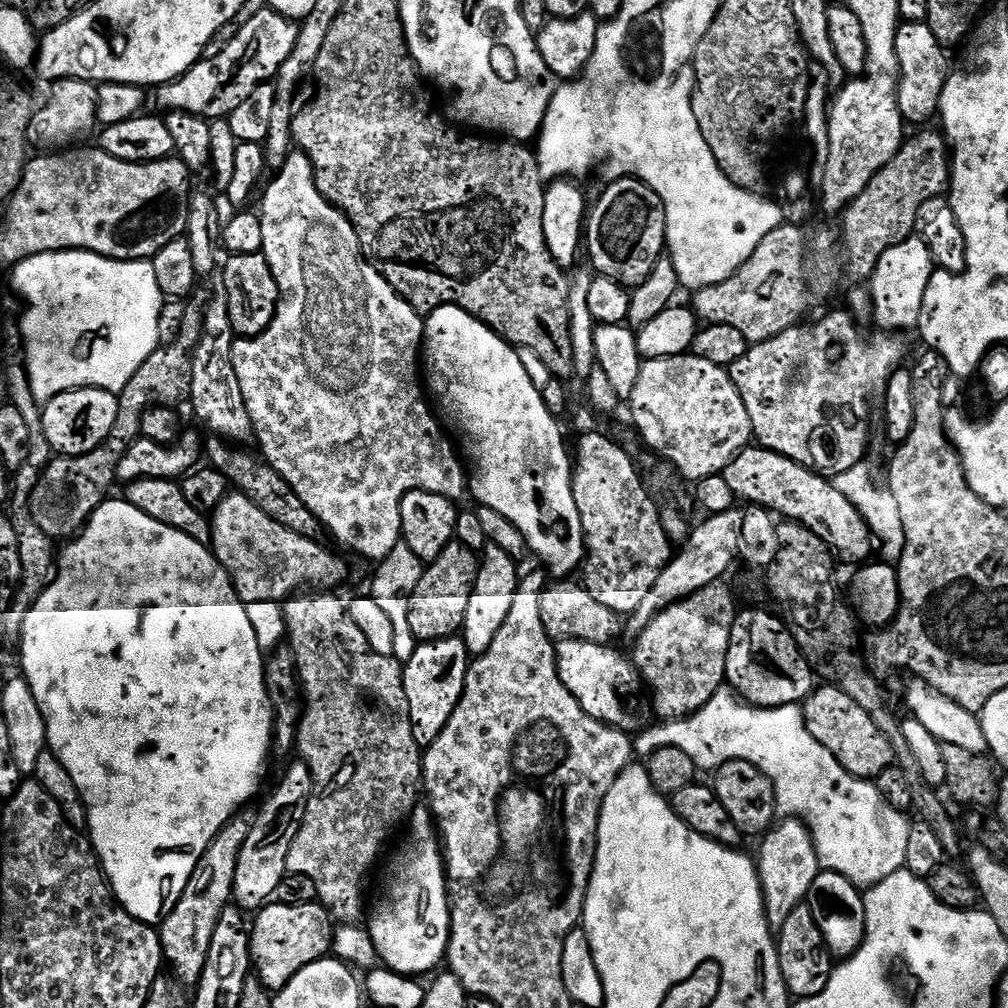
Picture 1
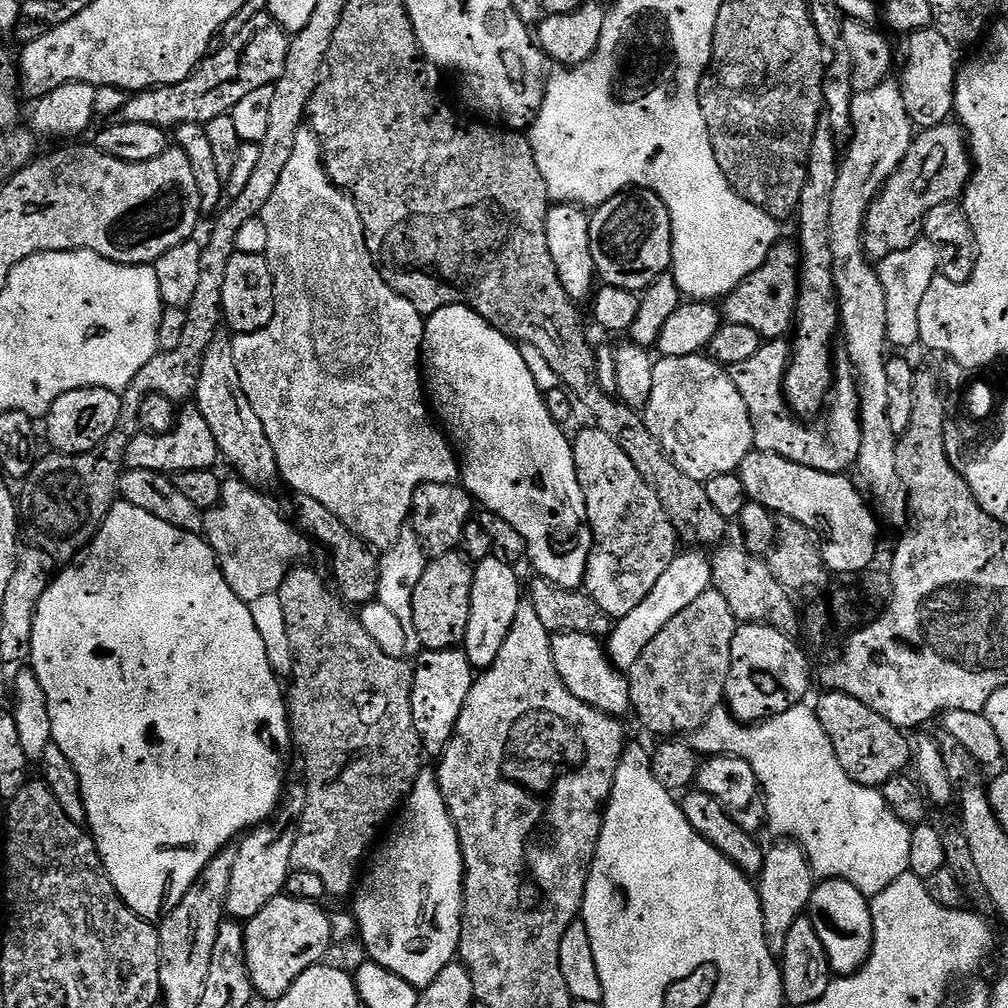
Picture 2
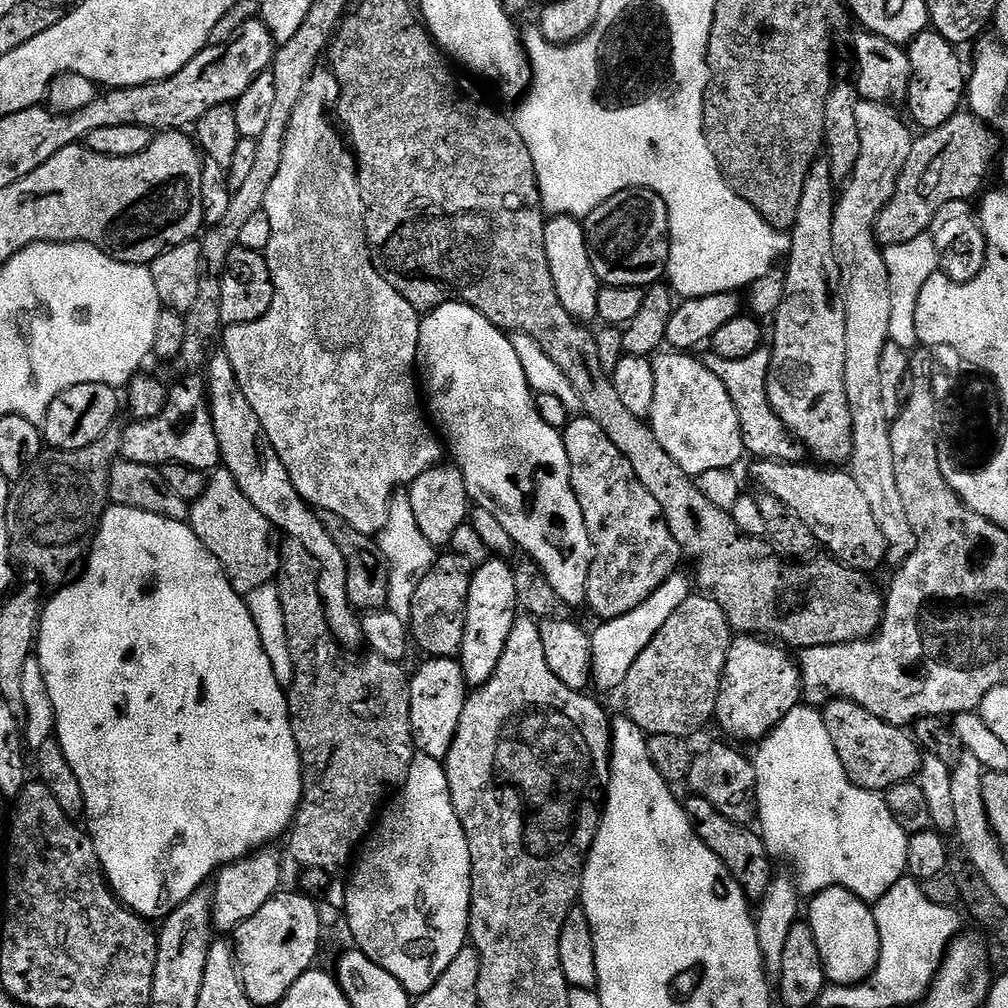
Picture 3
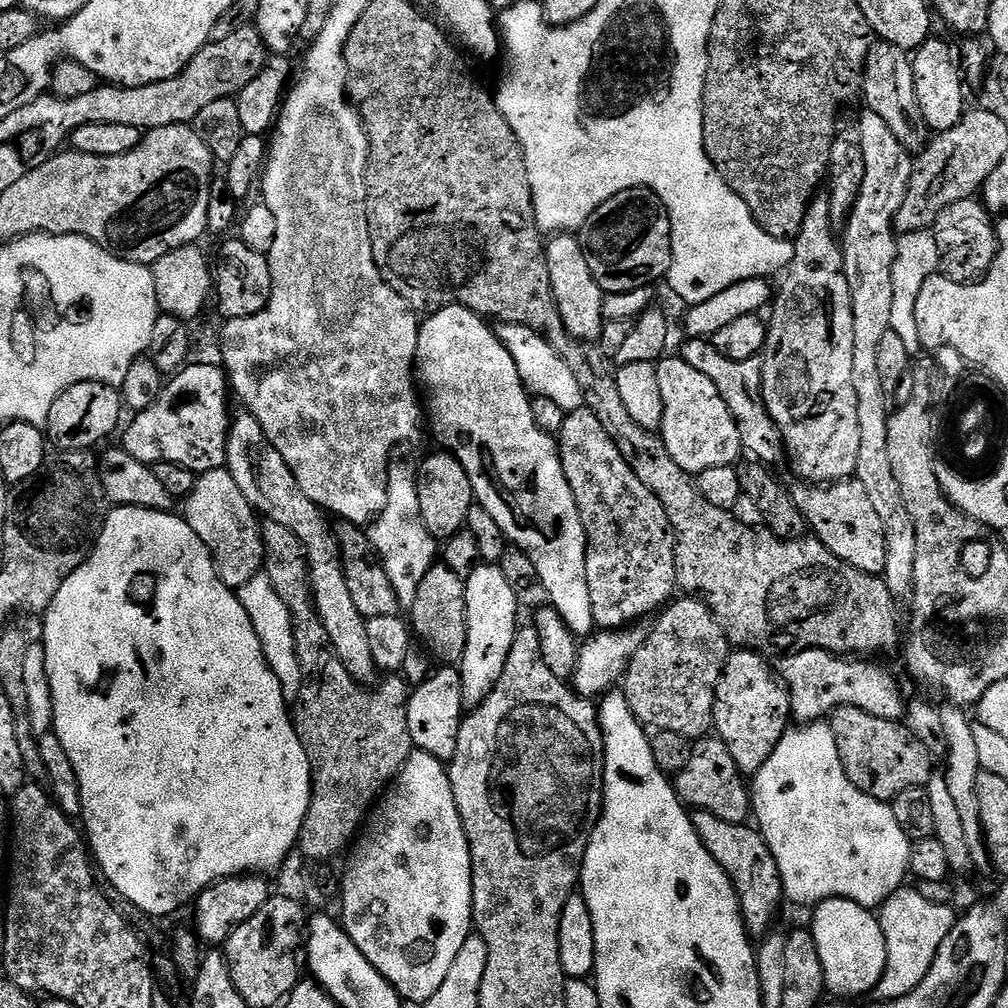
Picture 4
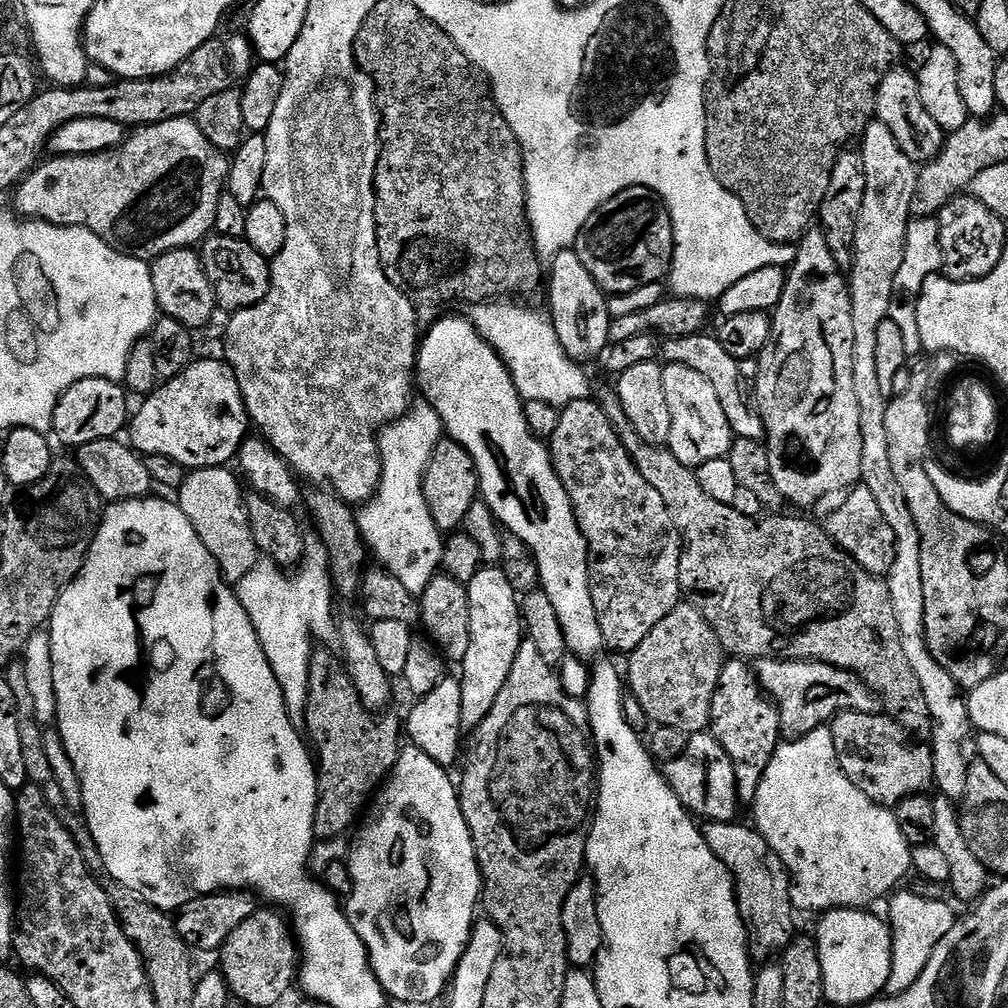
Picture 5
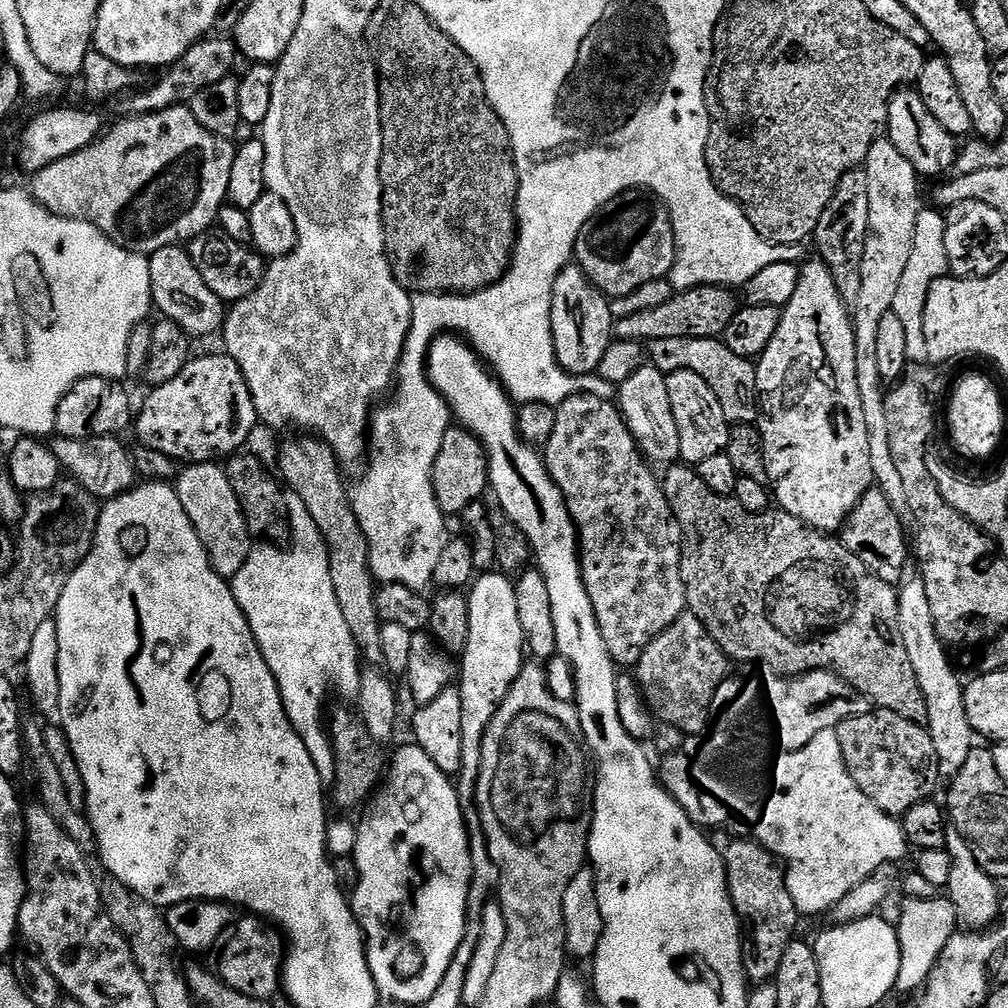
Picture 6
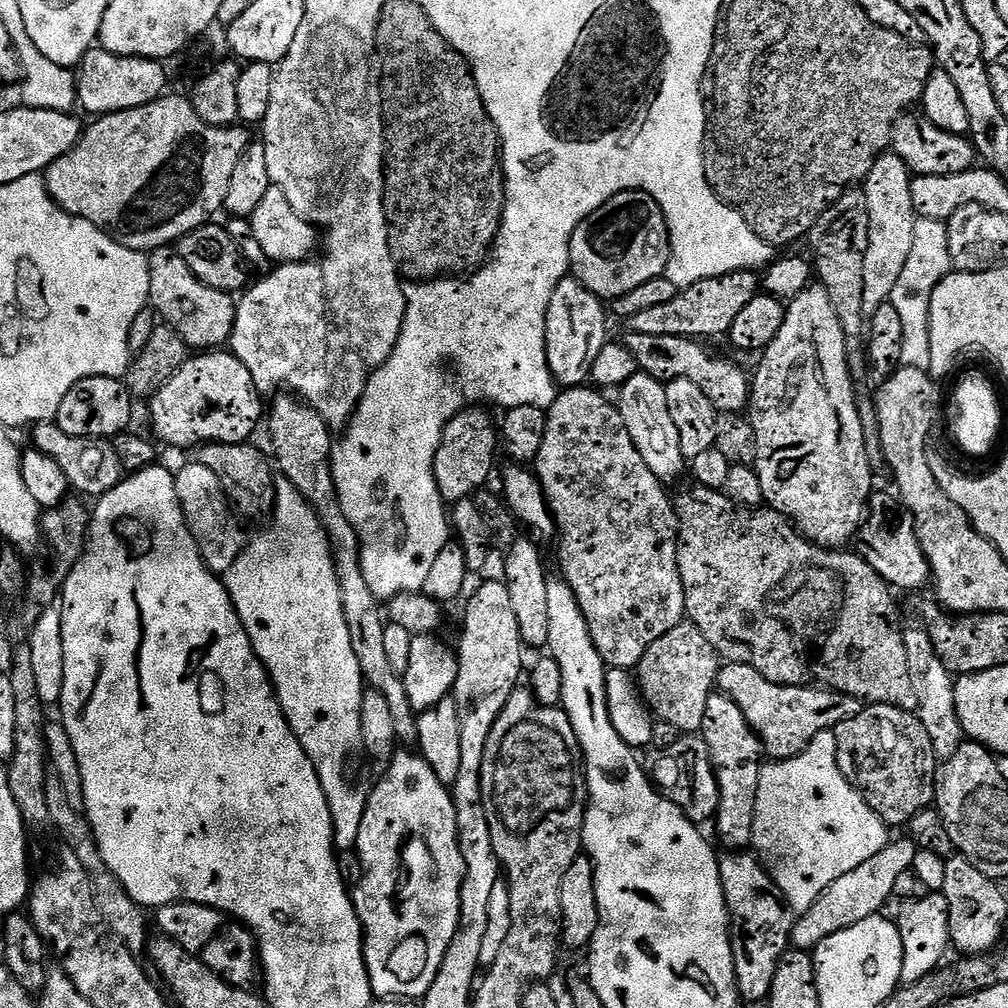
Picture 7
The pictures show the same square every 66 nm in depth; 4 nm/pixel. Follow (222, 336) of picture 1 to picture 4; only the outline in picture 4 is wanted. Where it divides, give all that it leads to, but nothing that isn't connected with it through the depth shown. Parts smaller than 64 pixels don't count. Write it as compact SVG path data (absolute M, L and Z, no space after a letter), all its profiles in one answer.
M240 410L237 416L235 413L228 425L226 467L234 482L238 482L238 490L246 494L246 502L250 502L250 506L264 520L273 520L286 526L286 530L290 530L290 534L302 542L308 555L312 599L322 626L326 626L326 634L330 634L330 642L334 642L334 654L342 658L342 666L346 666L346 670L361 686L371 685L377 679L378 669L374 654L370 651L366 631L368 622L362 614L358 614L358 606L354 606L350 595L350 586L346 586L344 561L340 558L340 544L336 540L333 521L324 509L302 494L302 486L298 486L294 474L290 474L290 466L282 462L282 454L274 450L274 442L266 438L266 430L262 430L258 418L246 410Z

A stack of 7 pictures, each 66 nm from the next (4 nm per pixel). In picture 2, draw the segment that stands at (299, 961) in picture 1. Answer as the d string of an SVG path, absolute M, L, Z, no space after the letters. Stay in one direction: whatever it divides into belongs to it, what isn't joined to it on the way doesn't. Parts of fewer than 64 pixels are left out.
M281 894L266 902L266 906L262 906L262 910L258 910L258 914L254 914L254 918L243 925L244 965L248 968L252 990L257 997L269 1002L281 1000L301 974L315 968L325 959L328 947L332 948L334 943L331 936L330 915L322 909L320 904L295 900L293 896Z

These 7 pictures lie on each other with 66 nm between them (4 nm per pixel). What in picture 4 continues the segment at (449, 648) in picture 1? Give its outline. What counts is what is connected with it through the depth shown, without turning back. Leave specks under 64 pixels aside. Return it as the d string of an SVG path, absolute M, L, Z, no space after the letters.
M444 666L439 670L441 672L433 671L428 679L415 685L414 691L408 697L408 733L419 751L430 754L442 762L451 762L454 750L458 750L458 730L466 712L464 689L460 687L460 673L455 667Z

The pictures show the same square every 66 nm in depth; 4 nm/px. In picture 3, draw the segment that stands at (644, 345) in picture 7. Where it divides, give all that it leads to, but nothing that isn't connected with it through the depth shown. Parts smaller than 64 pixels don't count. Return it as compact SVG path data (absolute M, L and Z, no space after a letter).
M760 347L750 358L727 360L715 354L703 357L704 364L726 386L726 394L734 402L734 410L738 410L738 422L742 430L744 451L756 460L773 460L783 464L803 464L806 460L806 449L786 425L780 421L778 414L770 406L768 397L768 371L772 361L772 353L767 347Z

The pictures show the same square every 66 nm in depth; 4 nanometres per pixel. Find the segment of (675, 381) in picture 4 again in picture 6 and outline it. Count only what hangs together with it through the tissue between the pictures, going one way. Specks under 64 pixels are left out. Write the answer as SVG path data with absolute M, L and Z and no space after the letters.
M690 370L667 373L666 390L670 392L670 410L674 412L674 422L678 424L678 446L680 460L685 465L695 466L705 458L725 451L728 447L730 425L714 390L706 386L706 381L698 378Z

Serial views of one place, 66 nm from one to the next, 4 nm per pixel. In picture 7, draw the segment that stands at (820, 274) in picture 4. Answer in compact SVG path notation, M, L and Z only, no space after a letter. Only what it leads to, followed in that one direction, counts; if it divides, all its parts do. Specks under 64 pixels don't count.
M820 282L813 283L806 290L802 290L802 294L798 294L794 299L787 301L786 318L782 322L782 330L778 330L778 338L774 338L774 342L770 342L770 346L764 349L759 360L760 365L756 368L756 376L754 372L750 380L750 419L756 435L756 463L754 467L758 474L758 482L762 482L764 504L772 511L788 517L800 535L808 537L813 544L818 544L821 548L843 549L845 546L851 545L848 544L851 540L853 543L857 539L860 525L864 523L866 505L874 491L874 485L872 485L874 470L870 466L866 454L864 427L862 426L860 411L856 405L858 388L848 369L848 339L842 334L842 325L834 312L833 303L830 302L830 297Z

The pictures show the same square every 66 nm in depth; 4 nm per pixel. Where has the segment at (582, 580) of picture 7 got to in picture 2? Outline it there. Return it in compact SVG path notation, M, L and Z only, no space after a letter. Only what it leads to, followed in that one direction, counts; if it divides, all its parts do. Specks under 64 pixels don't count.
M587 427L572 440L576 487L579 499L584 499L582 516L591 543L595 551L600 551L604 569L589 571L586 591L607 616L619 618L630 614L658 586L658 578L666 574L678 555L678 537L662 502L634 470L634 462L626 458L622 446L602 434L602 430Z

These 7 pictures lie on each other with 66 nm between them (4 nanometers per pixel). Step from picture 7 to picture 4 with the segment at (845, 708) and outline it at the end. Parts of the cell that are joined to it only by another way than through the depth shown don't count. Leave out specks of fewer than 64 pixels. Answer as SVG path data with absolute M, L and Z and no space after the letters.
M811 648L805 652L784 654L775 661L774 667L788 687L790 706L792 707L792 720L800 724L815 724L831 717L837 708L857 708L874 718L899 721L906 711L905 697L900 697L900 688L896 680L883 668L868 658L849 658L838 656L834 652L823 652L821 648Z

